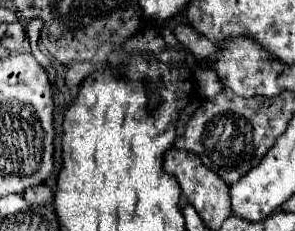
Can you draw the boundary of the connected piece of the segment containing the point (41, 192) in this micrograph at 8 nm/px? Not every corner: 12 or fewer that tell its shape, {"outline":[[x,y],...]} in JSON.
{"outline":[[47,184],[27,188],[23,198],[27,204],[39,206],[53,200]]}

